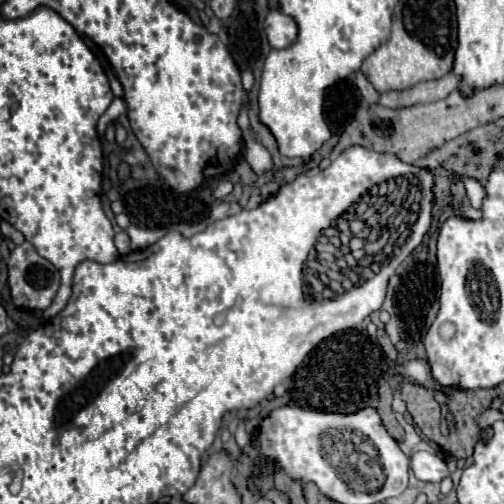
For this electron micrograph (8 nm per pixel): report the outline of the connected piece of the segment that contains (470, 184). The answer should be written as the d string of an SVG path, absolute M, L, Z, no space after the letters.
M465 177L465 191L467 191L467 197L471 199L471 205L475 209L481 209L481 203L483 203L483 197L485 197L485 191L483 191L483 185L477 181L477 179L471 179L471 177Z

